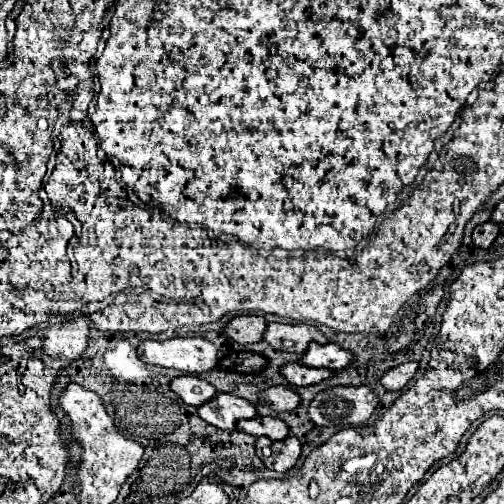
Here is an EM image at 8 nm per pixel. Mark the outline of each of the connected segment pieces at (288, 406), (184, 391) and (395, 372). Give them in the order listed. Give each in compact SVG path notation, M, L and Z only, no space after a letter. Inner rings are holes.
M275 385L275 387L269 387L265 391L261 391L259 395L271 409L275 409L277 413L283 413L283 411L293 411L299 407L301 403L301 397L291 389L291 387L281 387L281 385Z
M193 375L173 379L171 391L175 391L187 405L193 405L193 407L201 407L203 403L215 399L215 395L217 395L217 389L213 385L209 385L207 381L203 381L199 377L193 377Z
M403 363L403 365L399 365L399 367L393 367L393 369L389 369L385 375L383 375L383 379L381 379L381 383L383 383L383 387L387 389L387 391L401 391L411 379L413 379L413 375L417 373L417 369L419 369L419 363Z

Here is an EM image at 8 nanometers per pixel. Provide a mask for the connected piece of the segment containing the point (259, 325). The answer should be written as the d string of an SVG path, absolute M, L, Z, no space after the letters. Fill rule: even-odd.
M243 315L243 317L235 317L227 327L225 327L225 335L241 345L247 343L259 343L263 341L263 331L267 329L267 321L263 317L255 317L255 315Z

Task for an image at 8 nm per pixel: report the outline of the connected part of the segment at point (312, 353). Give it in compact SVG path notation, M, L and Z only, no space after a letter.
M311 343L307 353L303 353L301 363L307 367L325 367L325 369L333 369L333 371L341 371L347 369L353 363L353 353L335 345L335 343L327 343L327 345L319 345L319 343Z

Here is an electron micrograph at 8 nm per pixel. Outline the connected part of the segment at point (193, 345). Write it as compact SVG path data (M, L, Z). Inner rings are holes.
M175 337L165 343L159 341L143 341L139 345L139 357L145 363L153 363L159 367L171 367L187 373L205 373L217 367L221 355L217 347L201 337Z

